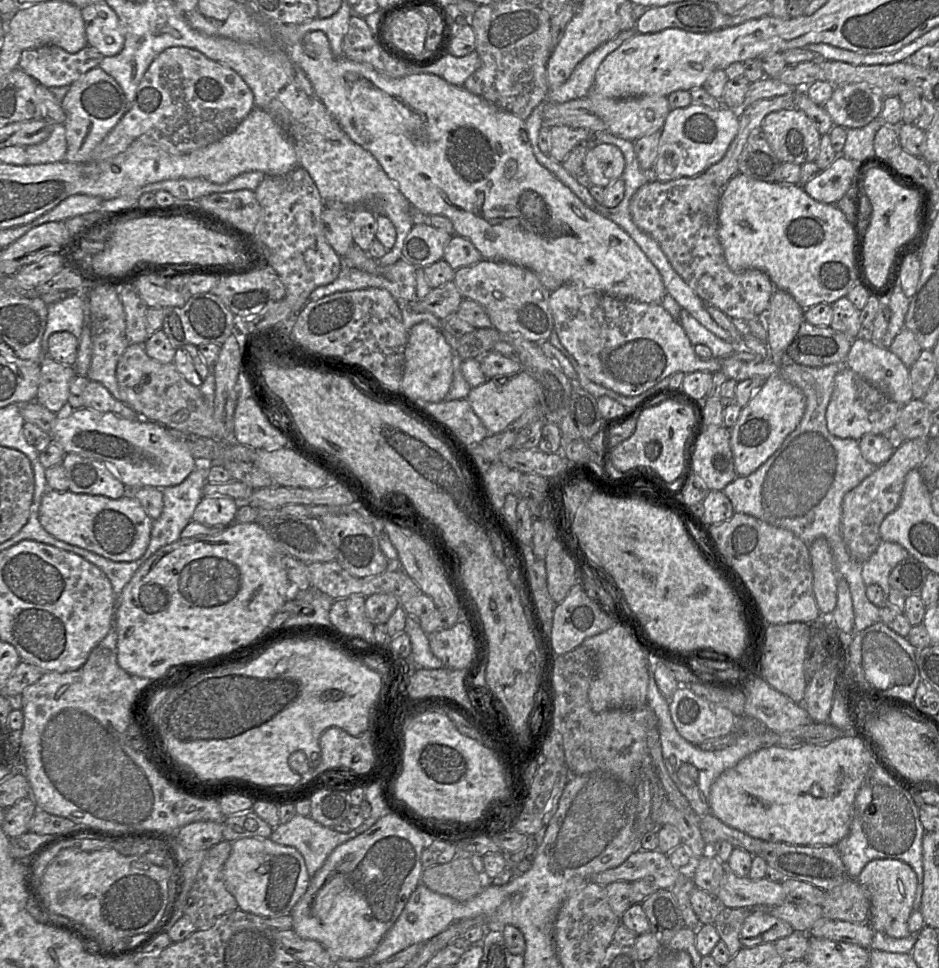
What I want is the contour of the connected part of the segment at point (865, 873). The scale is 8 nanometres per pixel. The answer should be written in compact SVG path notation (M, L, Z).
M874 859L866 864L857 881L869 892L868 923L873 930L894 938L909 936L908 918L917 888L917 877L912 867L899 859Z

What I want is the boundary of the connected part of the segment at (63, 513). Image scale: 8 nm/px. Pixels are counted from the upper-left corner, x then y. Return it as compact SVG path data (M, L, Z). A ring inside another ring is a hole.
M48 486L40 504L39 520L56 539L114 562L133 562L143 556L150 542L154 521L134 497L110 499L71 491L59 492Z

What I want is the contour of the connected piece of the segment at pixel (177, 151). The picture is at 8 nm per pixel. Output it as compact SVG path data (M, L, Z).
M171 47L152 61L134 102L94 149L90 162L112 158L136 140L173 155L187 154L231 133L254 108L251 89L234 70L196 50Z

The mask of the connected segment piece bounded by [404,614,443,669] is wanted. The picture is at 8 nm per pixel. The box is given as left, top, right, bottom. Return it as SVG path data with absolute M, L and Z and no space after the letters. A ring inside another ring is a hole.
M407 614L404 632L408 634L411 642L410 667L424 669L443 667L441 660L433 654L428 636L421 629L419 620L415 620Z

